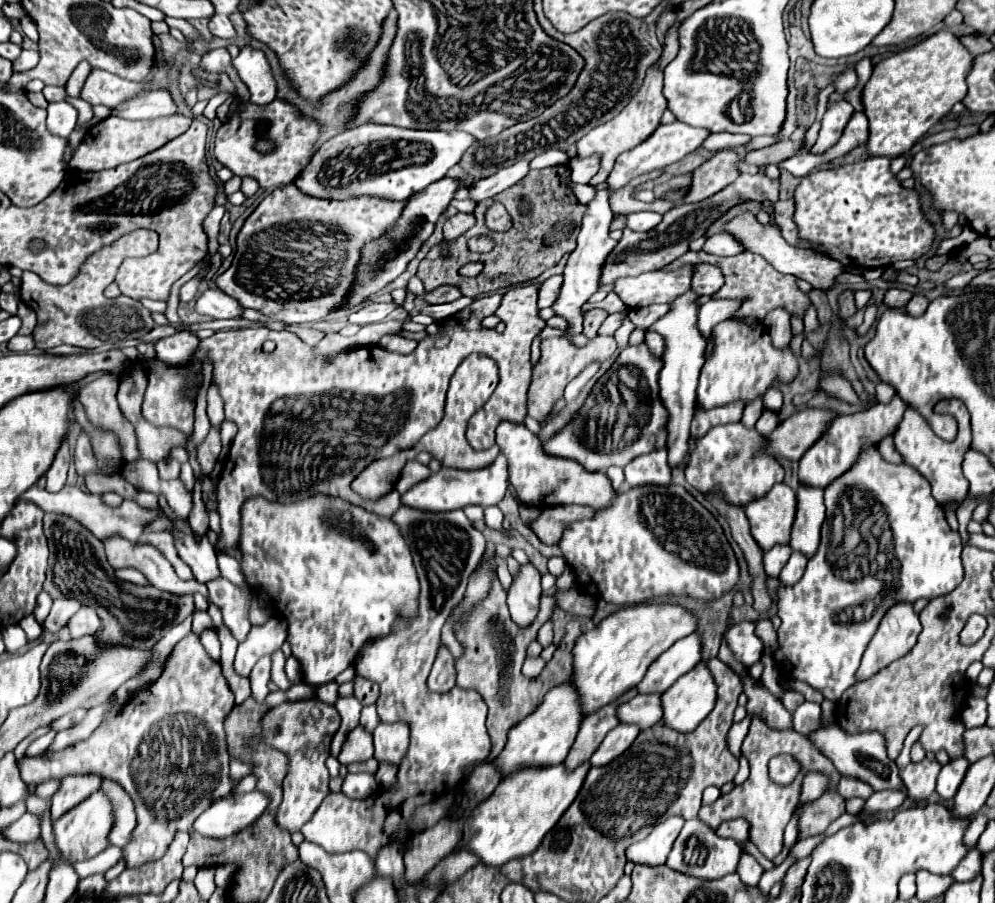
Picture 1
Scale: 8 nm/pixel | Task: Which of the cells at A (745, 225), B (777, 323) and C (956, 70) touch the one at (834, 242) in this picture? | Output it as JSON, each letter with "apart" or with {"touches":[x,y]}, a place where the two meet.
{"A":{"touches":[834,259]},"B":"apart","C":{"touches":[881,156]}}

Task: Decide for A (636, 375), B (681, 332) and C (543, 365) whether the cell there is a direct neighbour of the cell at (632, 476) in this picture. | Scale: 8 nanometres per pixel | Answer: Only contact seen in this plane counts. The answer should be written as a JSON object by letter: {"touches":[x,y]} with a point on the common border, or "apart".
{"A":{"touches":[643,454]},"B":{"touches":[666,459]},"C":"apart"}

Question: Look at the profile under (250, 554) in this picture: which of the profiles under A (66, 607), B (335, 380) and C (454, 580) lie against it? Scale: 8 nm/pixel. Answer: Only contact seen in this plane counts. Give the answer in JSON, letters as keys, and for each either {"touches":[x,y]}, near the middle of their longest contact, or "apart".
{"A":"apart","B":{"touches":[297,501]},"C":{"touches":[418,596]}}

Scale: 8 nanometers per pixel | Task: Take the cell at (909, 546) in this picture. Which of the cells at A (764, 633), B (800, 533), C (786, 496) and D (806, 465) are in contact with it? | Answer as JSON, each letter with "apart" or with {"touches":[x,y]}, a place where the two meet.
{"A":{"touches":[777,643]},"B":{"touches":[821,525]},"C":"apart","D":{"touches":[850,466]}}

